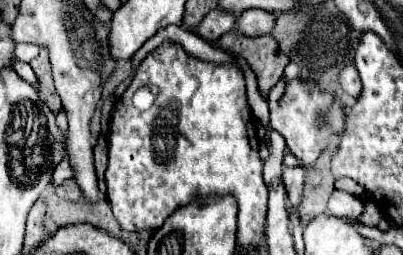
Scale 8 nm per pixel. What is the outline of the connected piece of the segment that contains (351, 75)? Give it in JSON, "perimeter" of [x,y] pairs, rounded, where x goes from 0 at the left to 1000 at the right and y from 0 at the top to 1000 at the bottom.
{"perimeter":[[[873,247],[849,271],[849,286],[844,286],[844,333],[849,333],[849,349],[864,373],[873,373],[873,380],[888,380],[893,373],[893,333],[898,325],[893,325],[888,278],[883,278],[883,263]]]}

